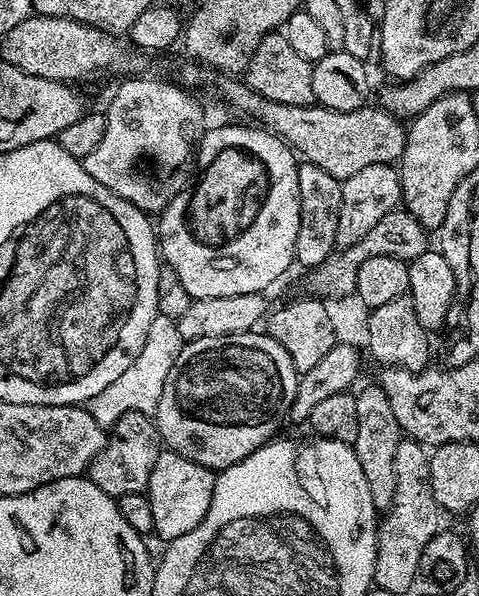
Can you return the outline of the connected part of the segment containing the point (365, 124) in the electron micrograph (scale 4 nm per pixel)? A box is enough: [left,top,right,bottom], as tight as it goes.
[217,77,406,180]

